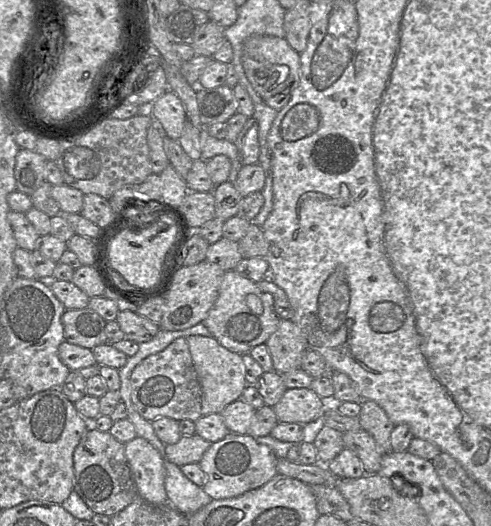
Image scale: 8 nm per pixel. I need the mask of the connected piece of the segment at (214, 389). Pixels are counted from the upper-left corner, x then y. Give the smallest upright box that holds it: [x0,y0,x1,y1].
[186,335,247,414]

